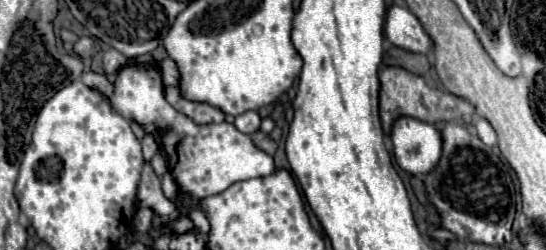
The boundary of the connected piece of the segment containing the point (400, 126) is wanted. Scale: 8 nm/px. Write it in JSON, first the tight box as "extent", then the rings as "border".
{"extent":[390,117,442,175],"border":[[[398,117],[390,139],[396,163],[412,175],[426,175],[440,159],[442,137],[434,125],[414,117]]]}

